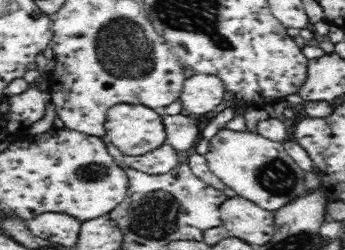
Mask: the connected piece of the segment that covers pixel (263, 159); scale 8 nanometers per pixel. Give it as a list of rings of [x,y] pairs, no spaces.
[[[220,129],[209,140],[208,152],[204,157],[212,173],[227,187],[265,210],[275,212],[307,190],[306,172],[285,151],[283,142],[265,138],[257,132]]]

